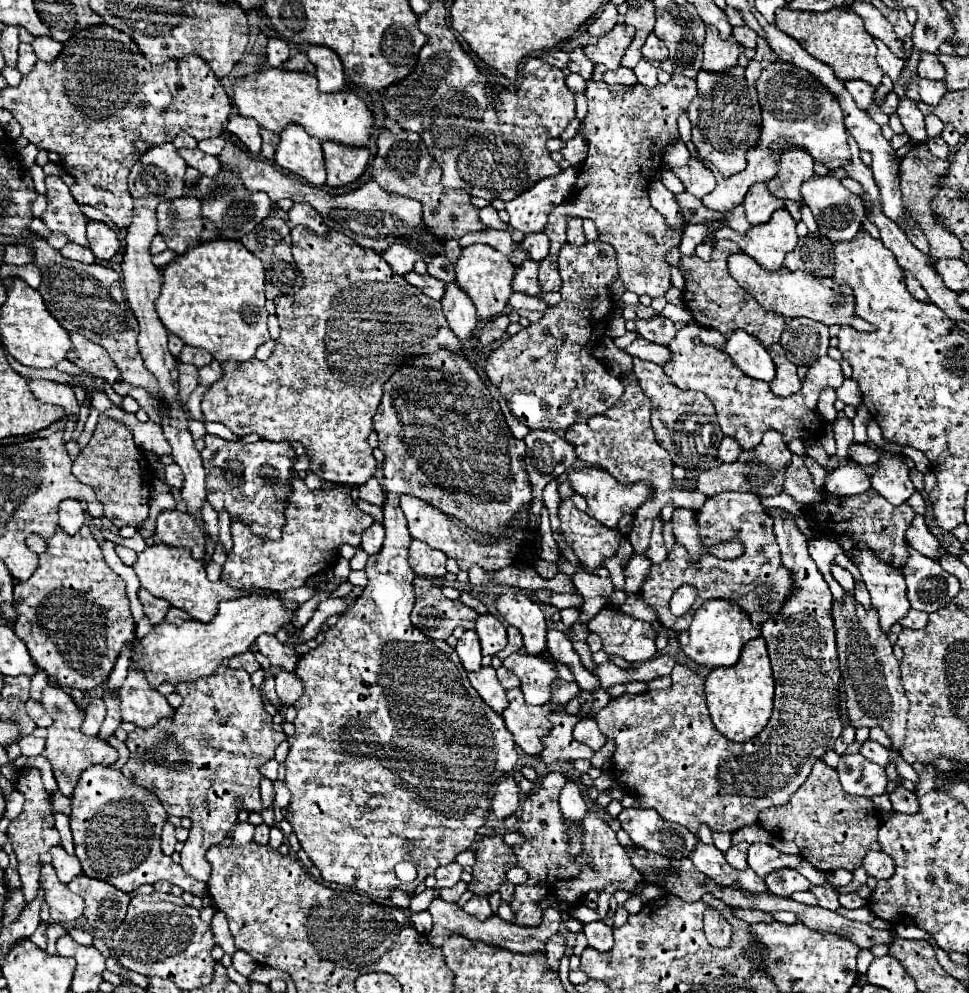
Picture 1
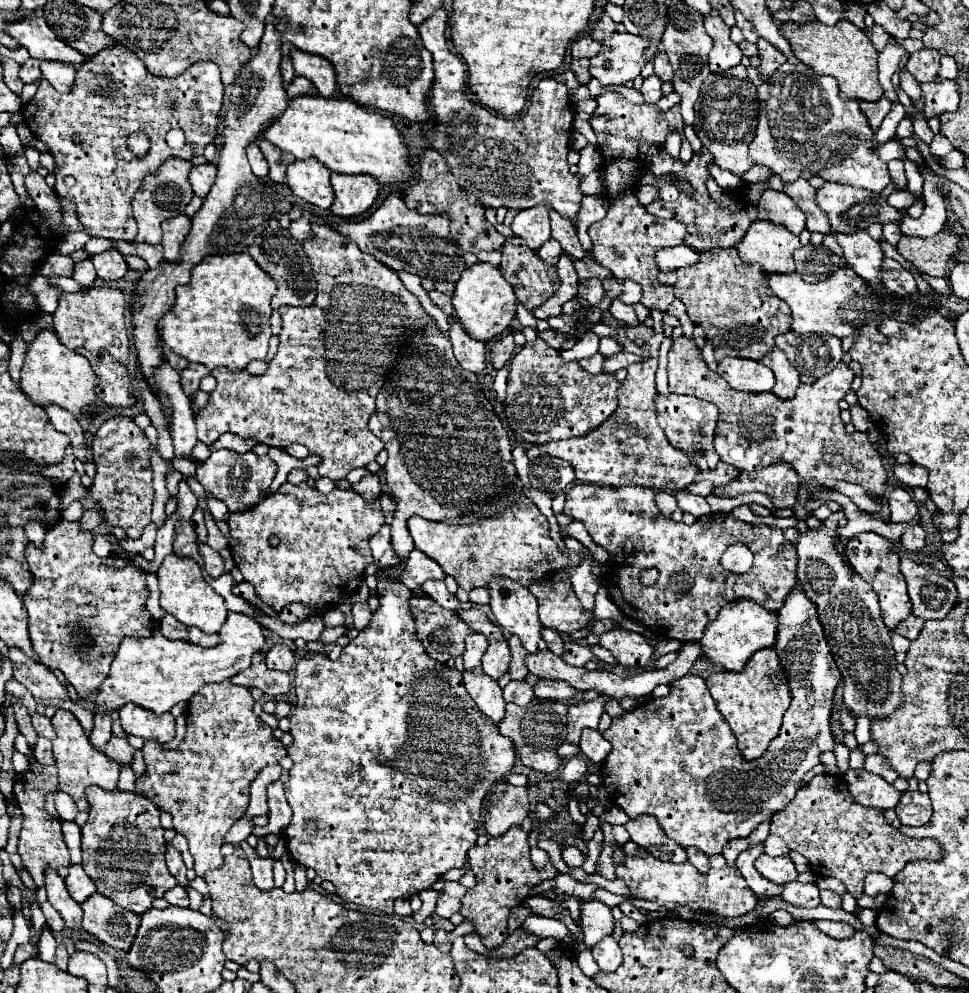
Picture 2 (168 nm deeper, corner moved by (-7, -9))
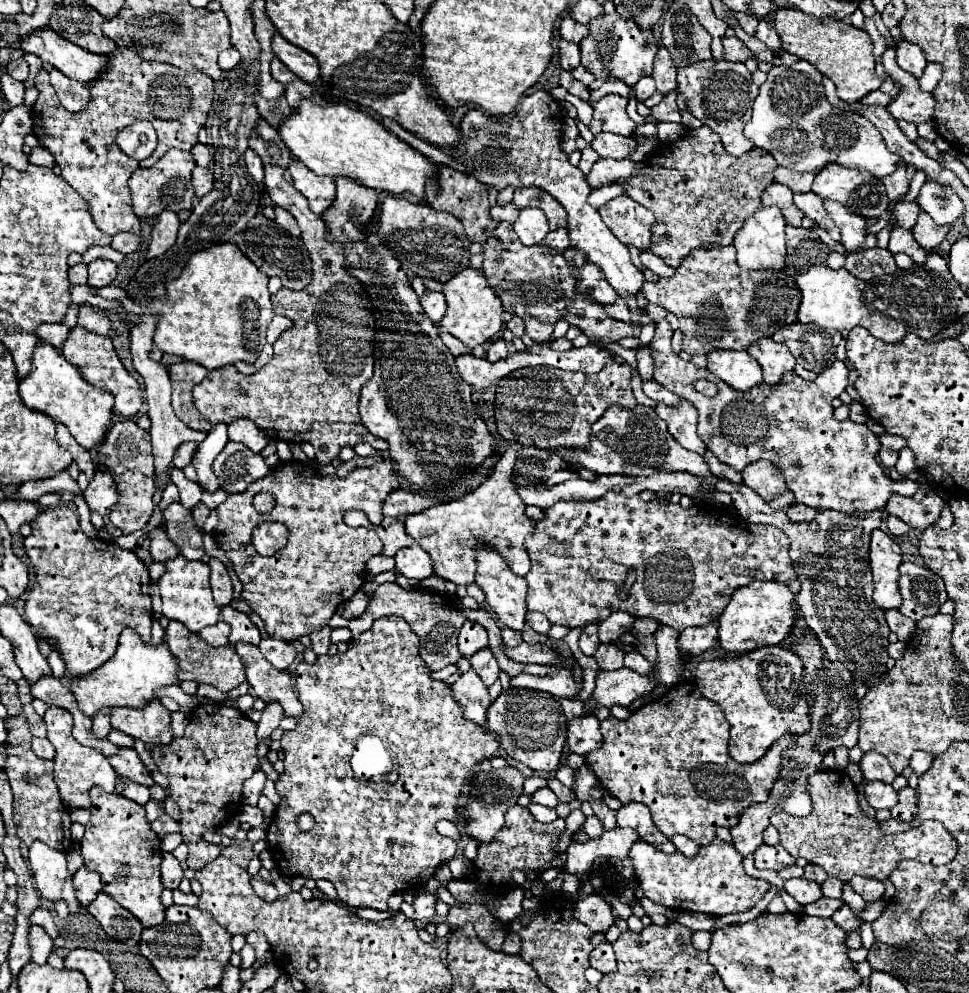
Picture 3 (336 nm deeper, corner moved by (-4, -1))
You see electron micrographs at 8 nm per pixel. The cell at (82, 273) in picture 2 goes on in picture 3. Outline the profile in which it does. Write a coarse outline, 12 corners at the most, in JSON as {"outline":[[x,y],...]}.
{"outline":[[84,262],[68,270],[70,284],[86,284],[88,266]]}

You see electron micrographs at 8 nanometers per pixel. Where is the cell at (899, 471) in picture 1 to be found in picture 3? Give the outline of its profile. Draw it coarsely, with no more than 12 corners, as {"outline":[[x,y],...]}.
{"outline":[[935,492],[922,502],[892,494],[888,514],[912,528],[928,528],[946,504]]}

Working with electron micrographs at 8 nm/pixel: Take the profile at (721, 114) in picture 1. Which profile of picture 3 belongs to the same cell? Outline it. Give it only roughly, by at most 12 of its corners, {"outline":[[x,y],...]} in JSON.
{"outline":[[744,62],[678,68],[686,108],[732,156],[758,86]]}

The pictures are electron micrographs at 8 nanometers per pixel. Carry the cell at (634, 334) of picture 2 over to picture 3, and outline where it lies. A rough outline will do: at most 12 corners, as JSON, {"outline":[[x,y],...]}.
{"outline":[[508,222],[484,246],[482,270],[504,310],[566,318],[592,344],[636,325],[610,318],[576,286],[564,256],[524,246]]}

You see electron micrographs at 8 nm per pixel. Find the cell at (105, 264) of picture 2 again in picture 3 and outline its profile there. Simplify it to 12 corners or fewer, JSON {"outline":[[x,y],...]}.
{"outline":[[112,260],[88,264],[88,284],[100,288],[112,284],[118,266]]}

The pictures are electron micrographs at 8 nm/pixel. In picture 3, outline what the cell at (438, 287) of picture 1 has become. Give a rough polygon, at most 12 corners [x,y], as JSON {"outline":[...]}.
{"outline":[[426,290],[420,300],[426,316],[440,322],[446,314],[442,292]]}

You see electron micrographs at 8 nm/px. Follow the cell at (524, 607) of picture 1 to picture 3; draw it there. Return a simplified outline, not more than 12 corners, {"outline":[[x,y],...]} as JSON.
{"outline":[[478,550],[476,584],[508,628],[526,626],[528,584],[502,556]]}

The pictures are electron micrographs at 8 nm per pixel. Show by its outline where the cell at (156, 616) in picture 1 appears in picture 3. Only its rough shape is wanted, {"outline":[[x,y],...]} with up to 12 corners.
{"outline":[[178,620],[166,642],[178,678],[230,692],[246,680],[232,646],[212,648]]}

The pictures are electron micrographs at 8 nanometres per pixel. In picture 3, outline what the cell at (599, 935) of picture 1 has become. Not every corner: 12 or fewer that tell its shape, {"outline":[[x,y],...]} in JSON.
{"outline":[[610,942],[590,952],[590,966],[604,974],[616,970]]}

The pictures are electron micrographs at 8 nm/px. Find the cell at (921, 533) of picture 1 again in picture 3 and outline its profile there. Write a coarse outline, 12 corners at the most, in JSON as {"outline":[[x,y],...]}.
{"outline":[[888,516],[888,532],[894,536],[908,534],[906,522]]}

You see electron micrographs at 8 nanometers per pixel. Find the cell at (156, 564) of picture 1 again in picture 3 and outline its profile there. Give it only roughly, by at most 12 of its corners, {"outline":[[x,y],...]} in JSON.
{"outline":[[166,560],[162,614],[198,632],[220,620],[210,568]]}

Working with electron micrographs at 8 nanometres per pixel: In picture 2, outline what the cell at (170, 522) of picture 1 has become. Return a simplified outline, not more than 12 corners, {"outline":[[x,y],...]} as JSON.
{"outline":[[199,542],[205,570],[211,578],[225,574],[217,550]]}

